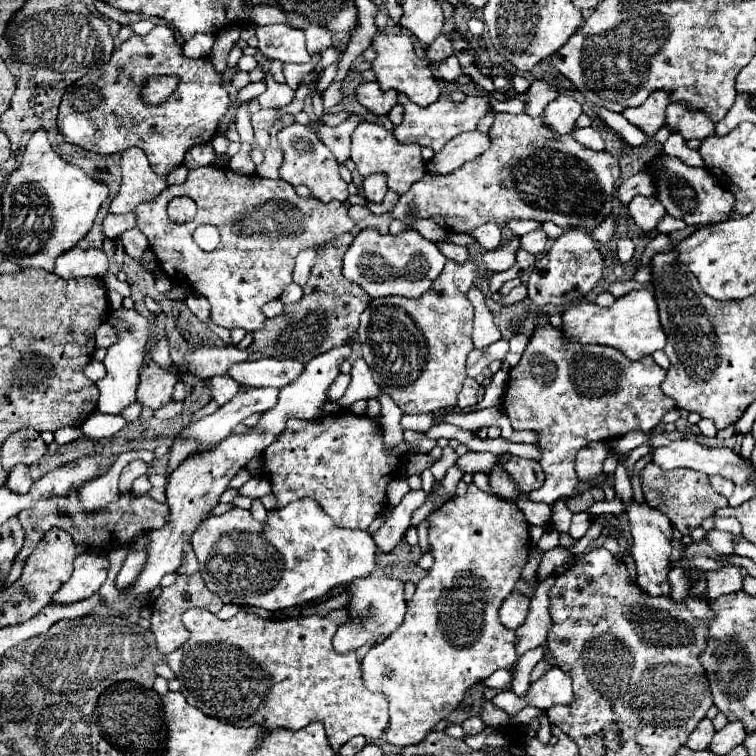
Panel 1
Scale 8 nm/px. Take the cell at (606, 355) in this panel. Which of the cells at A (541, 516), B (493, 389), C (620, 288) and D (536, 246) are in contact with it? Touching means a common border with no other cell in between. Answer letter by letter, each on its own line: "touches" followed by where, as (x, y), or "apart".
A: touches (538, 501)
B: touches (506, 388)
C: apart
D: apart

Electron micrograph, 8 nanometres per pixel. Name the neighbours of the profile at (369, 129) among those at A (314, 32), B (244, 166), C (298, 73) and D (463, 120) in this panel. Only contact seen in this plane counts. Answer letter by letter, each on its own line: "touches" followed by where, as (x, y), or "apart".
A: apart
B: apart
C: apart
D: touches (405, 143)

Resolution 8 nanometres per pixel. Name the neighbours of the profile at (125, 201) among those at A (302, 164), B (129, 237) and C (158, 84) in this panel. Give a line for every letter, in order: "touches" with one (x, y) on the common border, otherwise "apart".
A: apart
B: apart
C: apart

